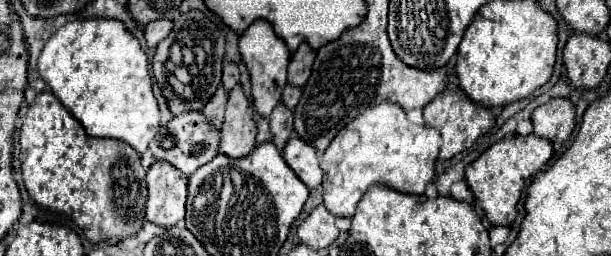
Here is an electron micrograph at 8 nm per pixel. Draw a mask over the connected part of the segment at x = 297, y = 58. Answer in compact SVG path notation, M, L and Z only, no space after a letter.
M304 43L300 45L300 49L294 53L290 65L288 65L288 83L296 85L296 87L304 87L308 77L310 77L310 69L314 63L314 51Z

